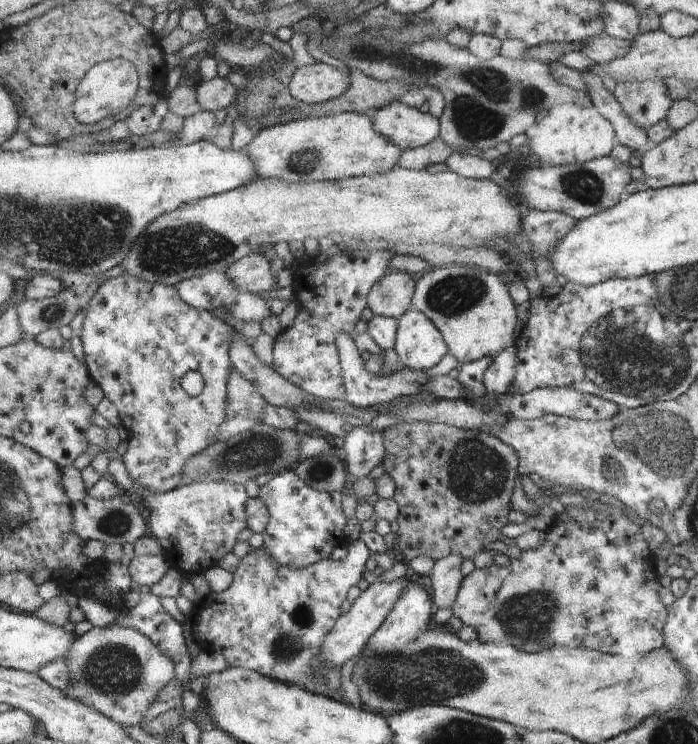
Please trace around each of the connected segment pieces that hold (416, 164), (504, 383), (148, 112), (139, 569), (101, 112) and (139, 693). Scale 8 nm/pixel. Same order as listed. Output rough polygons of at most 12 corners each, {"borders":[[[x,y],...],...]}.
{"borders":[[[439,137],[401,152],[397,167],[423,170],[447,162],[452,146]],[[516,345],[494,356],[485,386],[508,394],[517,374]],[[168,99],[140,106],[127,118],[135,136],[149,136],[163,127]],[[135,556],[129,565],[135,584],[153,586],[171,566],[164,556]],[[117,57],[89,70],[73,112],[81,124],[129,108],[140,76]],[[136,628],[75,637],[63,692],[141,724],[175,662]]]}

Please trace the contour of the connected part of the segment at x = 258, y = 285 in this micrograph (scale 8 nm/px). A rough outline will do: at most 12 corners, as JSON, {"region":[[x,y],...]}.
{"region":[[253,253],[225,272],[241,292],[275,290],[271,261]]}

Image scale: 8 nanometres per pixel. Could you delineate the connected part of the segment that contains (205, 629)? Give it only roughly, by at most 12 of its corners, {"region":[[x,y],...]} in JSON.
{"region":[[265,548],[195,603],[199,643],[352,706],[317,656],[370,548],[280,566]]}

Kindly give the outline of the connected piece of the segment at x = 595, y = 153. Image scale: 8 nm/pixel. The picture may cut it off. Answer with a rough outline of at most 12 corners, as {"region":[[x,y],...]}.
{"region":[[595,105],[548,109],[531,148],[551,166],[605,158],[617,145]]}

